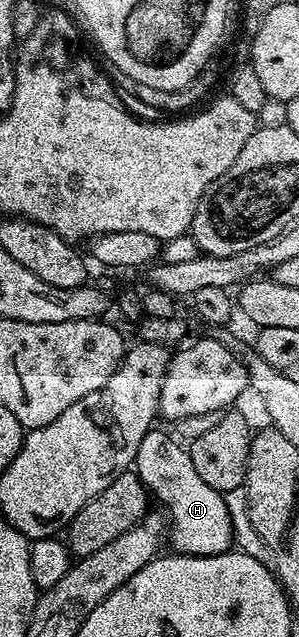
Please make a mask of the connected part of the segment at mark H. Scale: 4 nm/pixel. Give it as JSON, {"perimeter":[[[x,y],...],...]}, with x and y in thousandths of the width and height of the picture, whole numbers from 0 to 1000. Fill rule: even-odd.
{"perimeter":[[[502,673],[472,691],[445,733],[505,777],[525,786],[562,791],[562,851],[579,857],[572,862],[585,868],[672,876],[759,868],[786,837],[746,774],[702,766],[659,746],[625,702],[565,677],[555,680],[528,673]]]}

